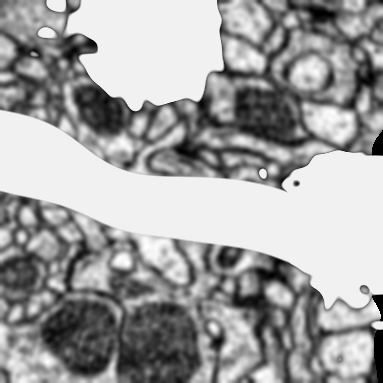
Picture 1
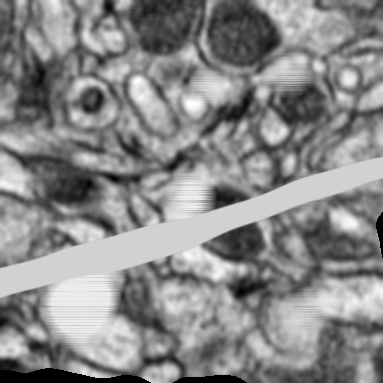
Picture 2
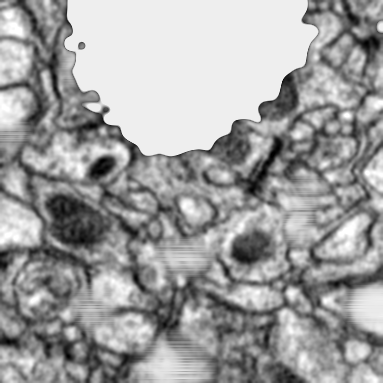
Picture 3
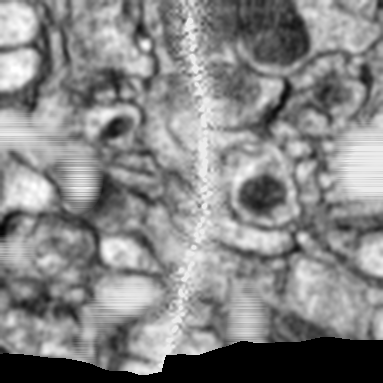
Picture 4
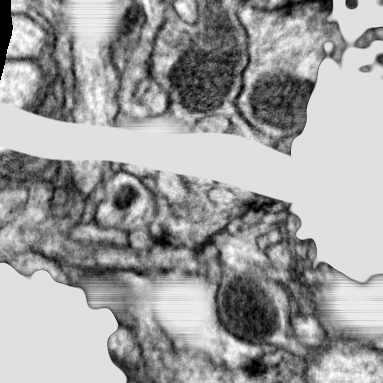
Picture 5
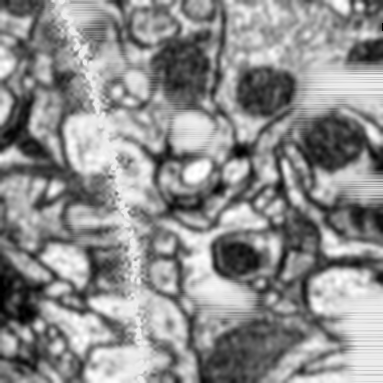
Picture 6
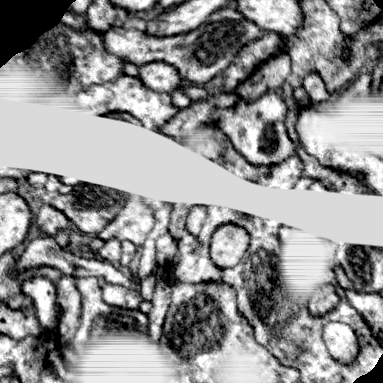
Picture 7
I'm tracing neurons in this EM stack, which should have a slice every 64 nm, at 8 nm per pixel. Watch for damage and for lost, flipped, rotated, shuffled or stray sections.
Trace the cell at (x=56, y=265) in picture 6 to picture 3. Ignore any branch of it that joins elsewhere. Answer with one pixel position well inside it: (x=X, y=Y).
(x=13, y=225)

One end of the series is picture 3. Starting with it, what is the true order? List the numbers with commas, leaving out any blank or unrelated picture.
3, 4, 1, 2, 5, 7, 6

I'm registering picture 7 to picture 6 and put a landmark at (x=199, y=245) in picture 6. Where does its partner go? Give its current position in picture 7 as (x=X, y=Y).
(x=155, y=113)

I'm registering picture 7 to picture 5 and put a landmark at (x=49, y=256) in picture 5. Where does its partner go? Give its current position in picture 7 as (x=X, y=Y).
(x=291, y=35)

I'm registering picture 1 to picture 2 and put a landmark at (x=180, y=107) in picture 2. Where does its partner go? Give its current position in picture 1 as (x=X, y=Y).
(x=137, y=263)

